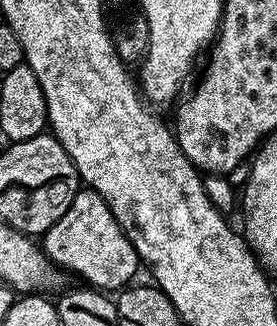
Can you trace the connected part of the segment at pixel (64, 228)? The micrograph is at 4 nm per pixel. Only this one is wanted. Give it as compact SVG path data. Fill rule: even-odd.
M82 189L76 194L70 209L66 209L66 213L62 213L62 217L58 217L58 221L54 221L54 225L50 225L50 229L44 232L42 246L45 255L57 268L65 267L66 270L73 271L78 278L88 282L85 284L89 288L99 289L104 293L116 293L127 288L135 280L132 278L135 277L136 270L141 270L142 267L139 253L128 240L128 234L124 232L112 210L108 208L108 200L91 189Z

